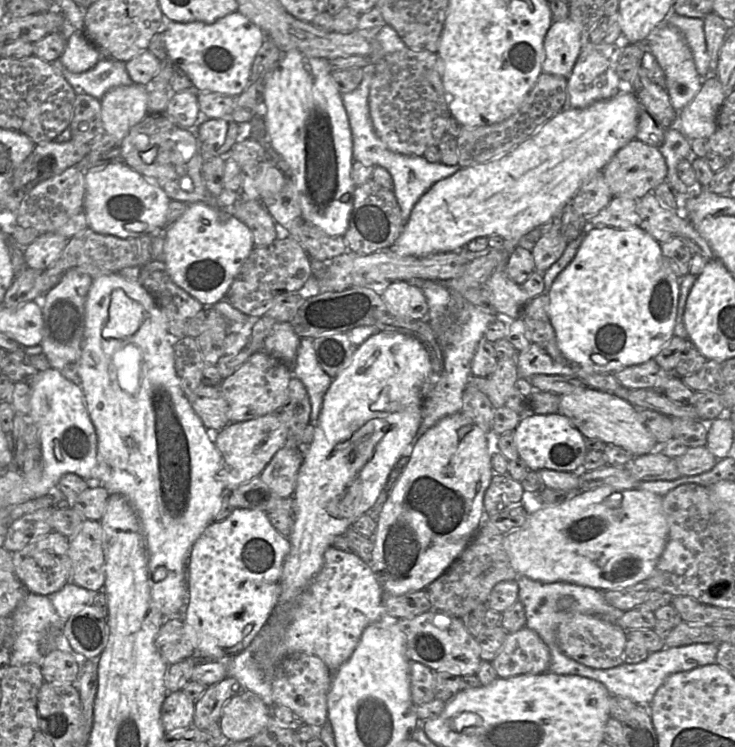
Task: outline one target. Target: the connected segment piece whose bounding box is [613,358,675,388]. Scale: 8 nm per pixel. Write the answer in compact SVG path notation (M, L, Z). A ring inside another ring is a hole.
M653 358L642 364L628 366L613 375L626 388L653 388L671 373L675 372L667 372Z

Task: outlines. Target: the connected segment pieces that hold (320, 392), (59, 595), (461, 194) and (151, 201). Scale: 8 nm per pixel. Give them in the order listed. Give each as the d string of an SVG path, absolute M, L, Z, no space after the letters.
M301 338L294 363L289 366L293 377L305 386L311 402L310 423L316 426L316 420L323 404L323 398L329 389L331 378L319 365L314 349L313 338Z
M68 582L62 589L49 595L49 599L60 618L65 621L71 615L92 604L97 593Z
M626 88L611 99L595 102L583 109L562 109L506 155L461 168L436 182L416 203L391 249L402 256L425 257L462 250L477 237L499 235L505 239L502 248L512 252L523 235L560 214L590 176L603 171L619 149L636 139L638 115L639 102L634 93Z
M125 162L95 166L85 174L84 211L88 227L97 233L139 238L156 228L164 230L170 201L162 188L149 183Z

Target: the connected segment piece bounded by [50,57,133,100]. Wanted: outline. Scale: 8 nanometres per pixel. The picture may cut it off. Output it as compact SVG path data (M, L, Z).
M102 57L93 68L82 73L70 72L59 59L50 64L63 75L77 95L88 94L101 100L111 89L133 84L125 62L111 57Z

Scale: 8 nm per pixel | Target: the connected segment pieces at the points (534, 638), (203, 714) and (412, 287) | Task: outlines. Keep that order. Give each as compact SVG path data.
M525 626L507 634L502 649L491 663L499 678L509 678L547 672L550 660L548 646L537 632Z
M231 677L206 687L203 694L195 701L192 726L206 731L212 724L219 723L224 704L242 690L237 679Z
M409 281L388 284L381 294L389 311L403 319L426 319L429 306L422 289Z

